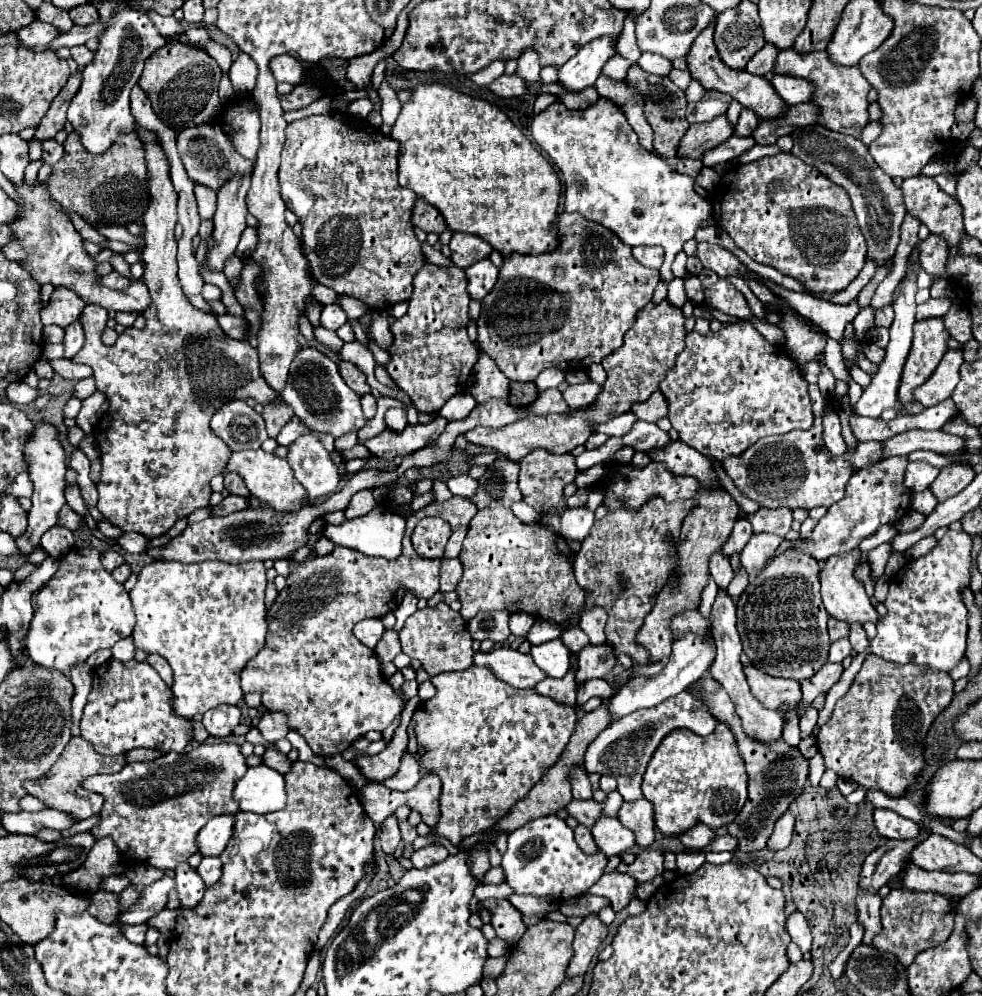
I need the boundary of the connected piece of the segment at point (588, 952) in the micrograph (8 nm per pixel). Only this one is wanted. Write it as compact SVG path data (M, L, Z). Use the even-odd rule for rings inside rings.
M592 913L584 917L584 921L576 927L576 939L574 939L574 957L566 969L566 979L572 979L576 975L584 975L592 957L598 951L598 945L606 937L606 925Z

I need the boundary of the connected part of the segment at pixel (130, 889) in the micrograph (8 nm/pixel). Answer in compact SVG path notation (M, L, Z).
M128 885L128 887L122 889L116 897L118 897L118 903L120 903L120 911L126 911L126 909L130 909L134 903L138 903L140 891L138 891L134 885Z

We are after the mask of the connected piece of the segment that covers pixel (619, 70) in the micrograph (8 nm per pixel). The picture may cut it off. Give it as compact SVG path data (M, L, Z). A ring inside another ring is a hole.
M614 55L612 59L606 61L604 69L602 69L602 75L610 77L610 79L626 79L626 71L632 63L620 55Z

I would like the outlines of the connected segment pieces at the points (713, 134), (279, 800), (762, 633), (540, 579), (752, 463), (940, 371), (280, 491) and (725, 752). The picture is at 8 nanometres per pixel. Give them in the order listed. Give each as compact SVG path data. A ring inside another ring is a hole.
M726 113L716 117L714 121L694 123L686 131L686 135L682 137L682 145L680 145L678 155L700 159L706 149L712 149L714 145L726 141L726 137L730 137L732 133L734 133L734 127L728 121Z
M266 765L248 767L246 775L236 783L234 797L242 811L260 815L280 811L286 805L286 779Z
M786 551L766 565L738 599L738 633L752 665L770 677L810 679L828 659L828 613L820 599L820 567L810 555Z
M506 507L478 511L462 543L462 579L456 587L462 603L460 615L470 621L480 611L528 613L534 619L554 621L562 631L572 627L572 617L584 611L586 589L574 577L576 553L558 533L542 523L526 525Z
M818 385L808 387L810 399L814 403L814 425L806 431L790 431L782 437L762 437L750 449L740 455L726 457L722 467L738 487L738 491L756 501L760 507L766 509L812 509L818 505L830 507L832 503L844 497L846 481L852 477L854 471L874 465L882 461L882 441L858 441L854 449L846 449L844 455L834 457L826 445L822 445L822 419L828 411L832 411L832 403L828 397L820 393Z
M948 351L928 381L924 381L918 389L914 389L914 399L924 407L932 407L944 399L948 399L958 385L960 365L964 363L962 351Z
M262 449L238 451L238 453L232 453L230 465L226 467L226 471L242 473L242 479L246 481L246 487L250 489L250 495L260 499L268 507L272 505L272 509L276 509L276 511L286 511L286 509L296 511L296 509L302 509L302 507L310 505L306 489L294 479L292 467L288 465L286 457L278 457L278 455L266 453Z
M720 723L718 729L708 737L700 737L686 729L676 729L674 733L664 737L658 749L654 751L648 769L644 773L642 793L654 805L654 821L656 827L662 831L662 835L682 835L688 829L692 829L696 823L704 823L710 829L730 825L748 797L746 783L748 777L742 765L742 757L734 745L734 735L728 731L728 725Z

